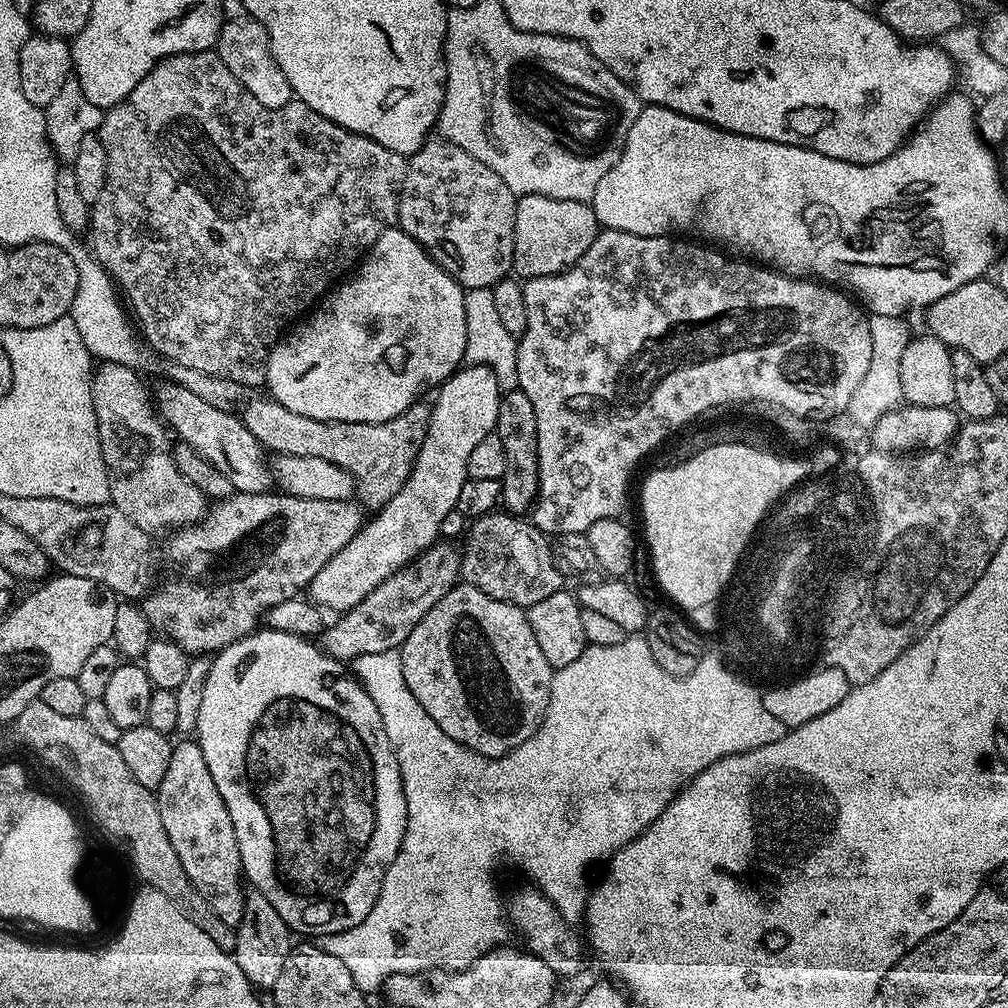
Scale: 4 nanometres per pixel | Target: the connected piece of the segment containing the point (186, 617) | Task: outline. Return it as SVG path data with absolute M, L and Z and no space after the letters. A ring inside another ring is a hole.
M276 490L258 494L233 491L224 500L215 501L198 523L187 524L169 535L172 573L142 600L153 633L172 640L193 657L218 653L235 640L249 636L257 631L269 608L278 606L278 602L295 600L307 589L314 574L360 532L366 520L363 514L361 505L352 500L318 502L318 498L286 496Z

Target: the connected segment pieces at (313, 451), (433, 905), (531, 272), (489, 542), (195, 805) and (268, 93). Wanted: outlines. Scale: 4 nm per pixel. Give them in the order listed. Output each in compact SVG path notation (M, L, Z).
M263 399L250 401L242 411L246 430L254 434L261 448L282 456L298 454L334 462L334 466L352 475L359 503L371 510L383 508L390 498L394 498L394 494L402 490L406 478L410 478L410 470L418 458L418 450L422 450L432 413L427 403L417 402L386 422L338 422L306 418L306 414L294 414L276 400Z
M640 634L625 635L618 646L589 644L582 654L578 654L576 661L570 662L570 666L562 666L559 670L553 671L552 702L546 706L546 714L539 730L530 738L526 738L522 746L518 746L513 752L506 753L503 758L483 756L472 752L466 746L456 744L454 738L450 738L446 730L442 730L438 722L434 722L430 714L422 710L422 706L416 703L414 694L410 694L406 686L406 678L402 678L400 673L399 651L362 654L358 659L351 661L350 668L353 673L358 674L361 686L367 688L370 698L378 706L378 714L386 726L386 738L390 738L398 758L400 777L406 794L406 834L402 838L402 846L394 862L390 862L382 878L380 893L370 914L366 914L366 918L362 918L362 922L358 922L358 926L350 930L342 930L334 936L321 936L318 940L319 948L326 950L326 954L334 954L334 958L343 959L342 963L350 969L350 974L354 974L354 982L366 994L379 993L384 983L392 976L405 976L417 970L431 970L439 967L445 970L469 968L473 960L485 956L493 948L501 947L507 941L504 939L507 938L508 932L510 933L510 924L506 919L505 905L496 904L500 898L500 892L496 889L496 876L492 871L495 870L496 863L502 863L507 856L512 856L514 863L521 864L521 870L533 880L529 881L547 900L552 901L564 920L579 921L584 915L584 909L588 906L590 891L588 871L599 862L600 856L611 858L617 848L625 848L632 839L641 836L666 810L667 801L671 800L675 793L683 790L700 771L706 770L712 763L727 756L754 750L758 744L778 742L779 736L783 736L786 731L784 724L778 722L774 714L764 716L764 712L748 706L744 700L726 698L726 692L720 692L722 667L718 666L716 654L705 655L696 671L688 676L671 676L662 670L662 666L654 662L654 654L650 654L647 639Z
M542 194L522 196L516 202L512 272L524 280L566 271L594 242L598 221L591 203L583 200L546 198Z
M493 510L471 521L460 554L460 580L465 584L473 584L490 598L498 598L526 610L534 606L534 602L542 602L542 598L550 598L550 594L565 587L566 580L555 564L552 547L549 537L538 531L535 524L507 510Z
M192 738L173 743L170 766L162 777L159 788L155 789L156 805L162 814L162 826L166 826L166 838L186 870L186 878L202 898L222 918L222 922L235 925L242 922L245 885L242 883L242 869L238 854L238 838L234 834L234 822L230 822L230 810L214 786L214 777L199 743Z
M253 16L225 20L216 39L214 51L222 58L226 70L230 70L230 74L234 74L234 78L238 78L238 82L242 82L244 89L254 94L254 98L258 98L262 106L267 108L286 106L294 98L290 82L286 82L286 74L282 74L270 50L266 26L262 26L262 22L258 22Z

